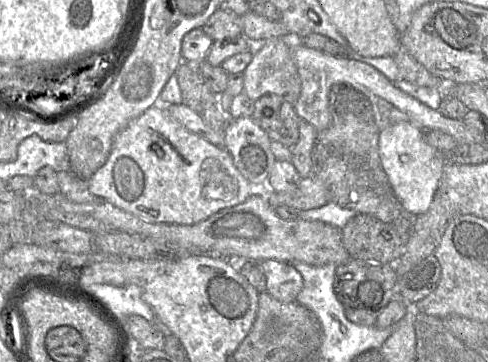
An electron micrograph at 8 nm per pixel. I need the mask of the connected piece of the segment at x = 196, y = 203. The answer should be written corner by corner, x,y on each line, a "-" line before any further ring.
160,103
154,104
139,117
130,121
129,124
115,136
105,164
90,177
88,180
88,188
96,199
107,201
147,222
179,225
197,224
225,208
243,203
254,194
256,190
256,188
235,167
232,156
226,149
215,146
201,135
188,130
169,114
167,105

